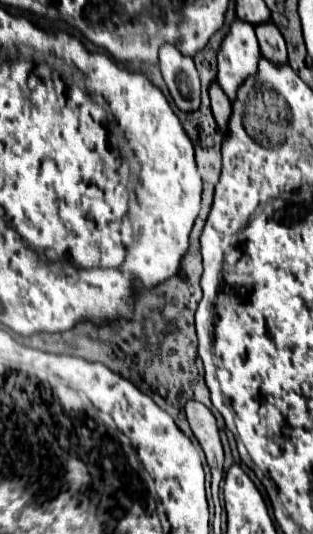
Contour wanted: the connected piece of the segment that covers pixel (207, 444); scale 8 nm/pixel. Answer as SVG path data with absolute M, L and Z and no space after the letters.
M190 400L190 404L186 404L186 418L188 418L188 424L190 424L196 440L200 442L200 446L206 454L206 462L212 472L212 494L216 494L218 484L222 480L222 462L224 462L224 450L222 450L216 418L204 404L194 402L194 400Z

